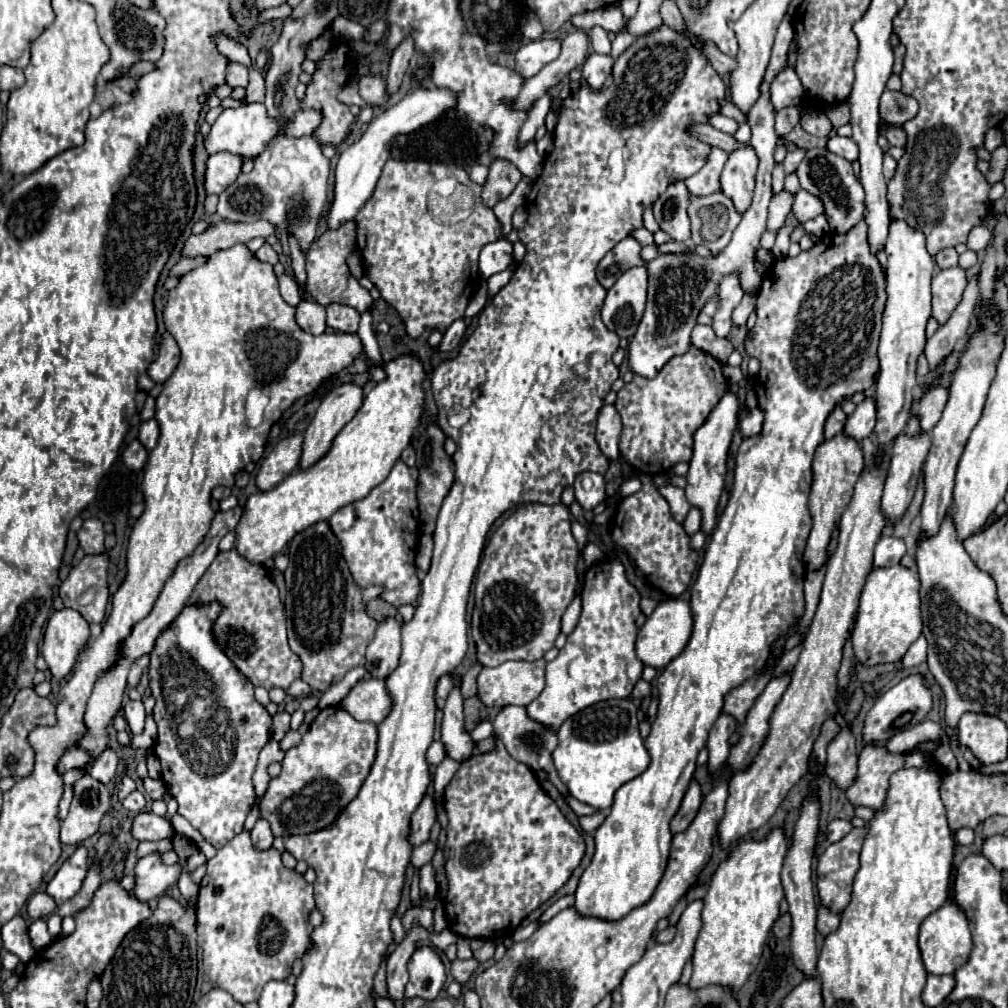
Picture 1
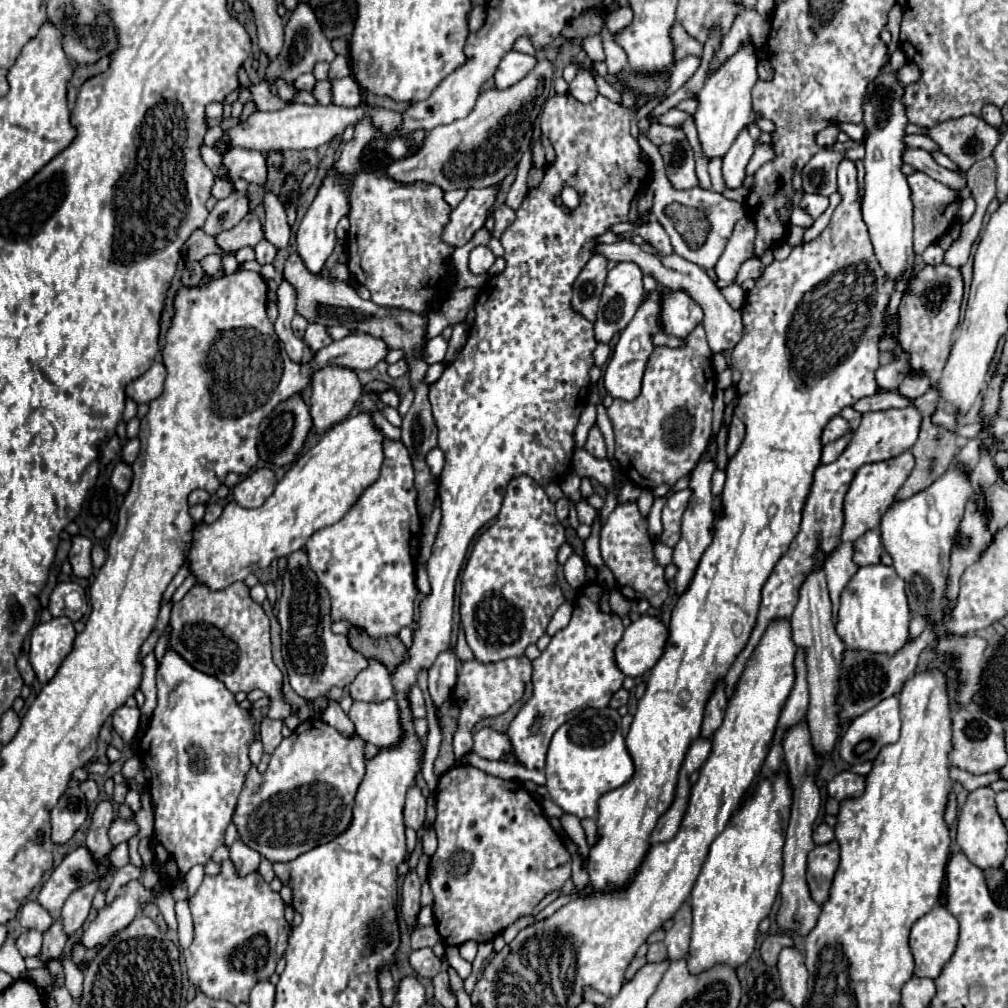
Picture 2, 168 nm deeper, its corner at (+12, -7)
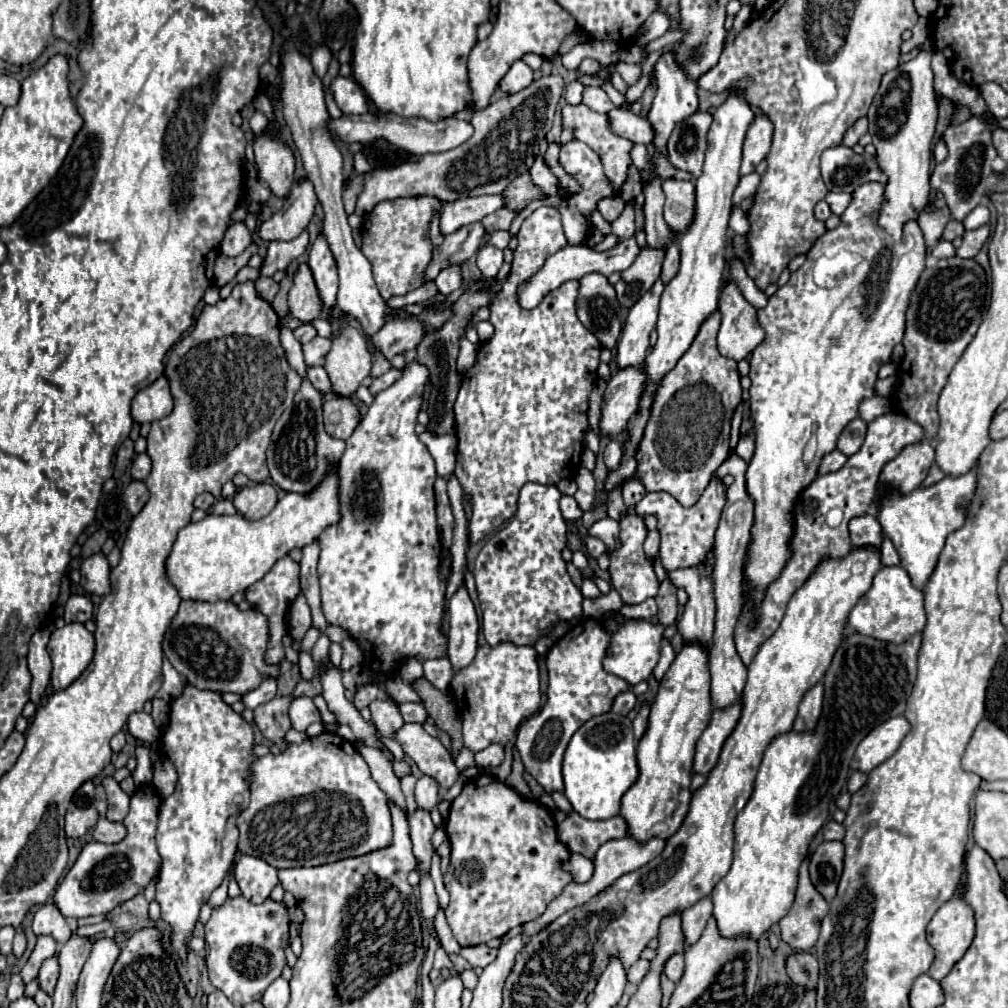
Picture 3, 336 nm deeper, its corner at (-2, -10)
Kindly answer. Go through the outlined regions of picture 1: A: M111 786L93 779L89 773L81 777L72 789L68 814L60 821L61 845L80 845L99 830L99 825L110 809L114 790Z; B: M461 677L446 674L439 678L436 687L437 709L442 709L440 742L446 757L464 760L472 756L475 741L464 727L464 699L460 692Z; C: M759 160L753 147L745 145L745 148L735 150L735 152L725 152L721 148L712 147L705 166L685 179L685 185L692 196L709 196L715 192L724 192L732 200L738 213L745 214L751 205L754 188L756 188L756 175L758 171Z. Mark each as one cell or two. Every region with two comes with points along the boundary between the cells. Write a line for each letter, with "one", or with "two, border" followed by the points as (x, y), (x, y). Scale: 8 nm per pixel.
A: one
B: two, border (454, 675), (455, 683), (445, 700), (444, 706), (441, 708)
C: two, border (729, 153), (720, 171), (720, 190)

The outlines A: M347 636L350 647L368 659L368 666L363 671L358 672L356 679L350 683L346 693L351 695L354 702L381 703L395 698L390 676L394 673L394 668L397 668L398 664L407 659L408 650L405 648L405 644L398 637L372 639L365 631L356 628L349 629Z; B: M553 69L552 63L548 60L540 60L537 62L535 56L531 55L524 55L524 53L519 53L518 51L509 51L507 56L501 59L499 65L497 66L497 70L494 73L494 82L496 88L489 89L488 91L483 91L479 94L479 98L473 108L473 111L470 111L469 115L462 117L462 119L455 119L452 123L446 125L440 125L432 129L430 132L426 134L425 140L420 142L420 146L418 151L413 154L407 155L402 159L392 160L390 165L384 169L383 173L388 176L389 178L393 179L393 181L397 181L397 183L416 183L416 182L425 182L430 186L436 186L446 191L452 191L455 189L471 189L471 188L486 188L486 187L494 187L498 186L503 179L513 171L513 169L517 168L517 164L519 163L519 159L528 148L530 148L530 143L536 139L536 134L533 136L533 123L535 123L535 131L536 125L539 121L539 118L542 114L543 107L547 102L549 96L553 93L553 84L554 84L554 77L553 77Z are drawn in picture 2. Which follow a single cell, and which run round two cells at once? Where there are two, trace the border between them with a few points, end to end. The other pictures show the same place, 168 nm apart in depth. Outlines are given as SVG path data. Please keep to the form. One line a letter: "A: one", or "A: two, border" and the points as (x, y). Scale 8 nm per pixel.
A: two, border (368, 660), (378, 659), (390, 674)
B: two, border (538, 62), (521, 80), (506, 88), (495, 88)

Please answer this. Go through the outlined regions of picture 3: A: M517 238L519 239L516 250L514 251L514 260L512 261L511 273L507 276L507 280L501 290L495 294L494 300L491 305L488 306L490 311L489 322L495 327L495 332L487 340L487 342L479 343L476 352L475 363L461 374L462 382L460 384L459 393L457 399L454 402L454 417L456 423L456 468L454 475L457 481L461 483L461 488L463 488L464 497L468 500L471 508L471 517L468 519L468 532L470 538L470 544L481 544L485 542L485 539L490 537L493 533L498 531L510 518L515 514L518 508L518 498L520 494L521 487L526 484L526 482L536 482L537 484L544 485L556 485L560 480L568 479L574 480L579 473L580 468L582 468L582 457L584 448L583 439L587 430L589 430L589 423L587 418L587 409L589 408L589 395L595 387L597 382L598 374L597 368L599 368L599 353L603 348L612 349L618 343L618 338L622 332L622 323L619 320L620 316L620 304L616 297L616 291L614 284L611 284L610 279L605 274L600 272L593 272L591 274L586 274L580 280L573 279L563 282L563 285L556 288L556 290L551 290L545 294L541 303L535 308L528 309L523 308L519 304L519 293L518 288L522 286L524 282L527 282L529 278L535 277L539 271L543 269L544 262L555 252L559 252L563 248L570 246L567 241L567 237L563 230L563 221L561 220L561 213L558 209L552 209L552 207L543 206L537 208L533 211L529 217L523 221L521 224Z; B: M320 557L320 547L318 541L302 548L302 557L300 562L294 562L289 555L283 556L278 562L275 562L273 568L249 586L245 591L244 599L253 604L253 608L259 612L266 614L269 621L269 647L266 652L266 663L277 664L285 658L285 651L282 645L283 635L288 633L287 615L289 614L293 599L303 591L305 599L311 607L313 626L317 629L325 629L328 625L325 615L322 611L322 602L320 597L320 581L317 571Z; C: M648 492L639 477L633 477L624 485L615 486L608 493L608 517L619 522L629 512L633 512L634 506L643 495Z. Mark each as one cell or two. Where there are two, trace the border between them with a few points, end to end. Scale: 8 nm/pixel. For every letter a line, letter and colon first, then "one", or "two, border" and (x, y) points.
A: two, border (580, 280), (575, 300), (576, 316), (604, 347)
B: two, border (298, 563), (299, 577), (300, 590)
C: two, border (622, 485), (622, 500), (624, 506), (629, 511)

